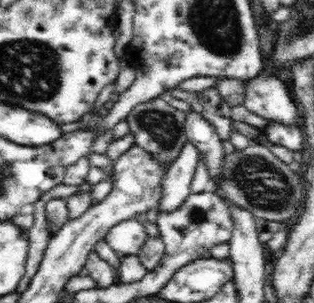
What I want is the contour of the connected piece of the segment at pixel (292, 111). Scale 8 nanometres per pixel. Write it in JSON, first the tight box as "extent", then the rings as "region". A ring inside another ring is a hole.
{"extent":[243,74,298,126],"region":[[[258,74],[245,82],[243,105],[252,113],[284,125],[297,126],[298,109],[284,82],[277,76]]]}

